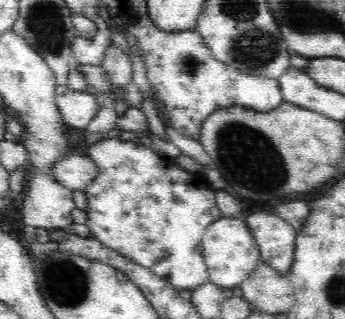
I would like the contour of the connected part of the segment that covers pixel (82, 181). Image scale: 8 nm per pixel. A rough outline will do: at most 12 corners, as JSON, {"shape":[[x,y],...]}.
{"shape":[[72,154],[53,166],[57,181],[84,192],[97,178],[97,164]]}

